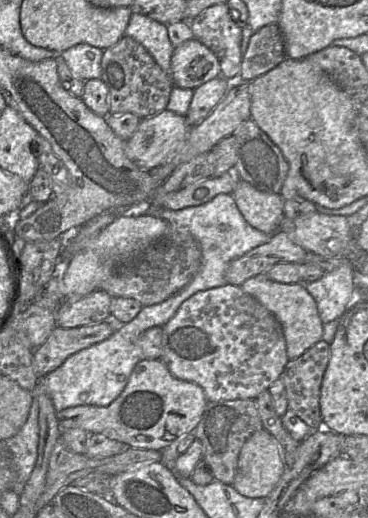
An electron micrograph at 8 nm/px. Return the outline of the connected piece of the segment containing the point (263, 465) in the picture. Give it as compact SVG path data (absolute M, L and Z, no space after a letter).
M261 429L244 443L231 486L248 498L265 498L276 487L284 470L278 442L268 431Z

